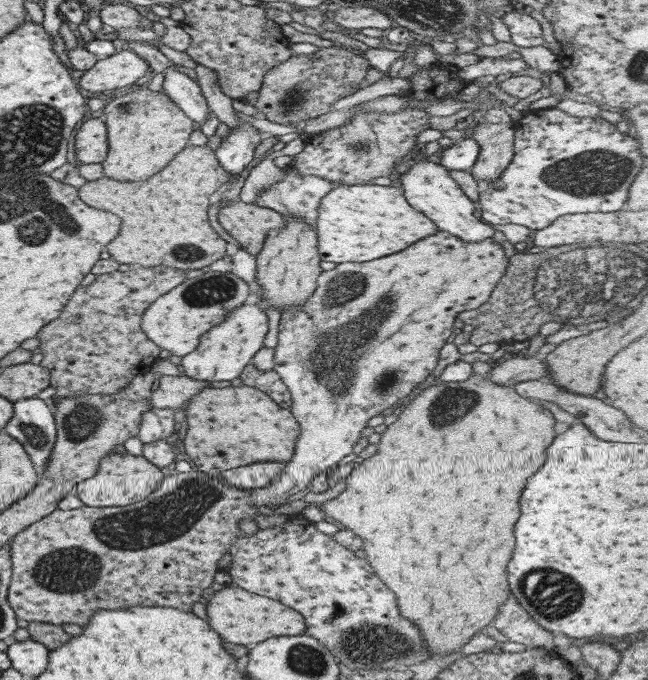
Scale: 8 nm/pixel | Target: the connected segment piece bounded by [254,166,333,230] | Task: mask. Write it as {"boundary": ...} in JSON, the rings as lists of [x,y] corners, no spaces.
{"boundary":[[[288,166],[283,168],[283,173],[283,180],[257,196],[255,206],[275,210],[285,219],[301,218],[309,228],[316,230],[317,206],[333,184],[319,176],[299,175]]]}

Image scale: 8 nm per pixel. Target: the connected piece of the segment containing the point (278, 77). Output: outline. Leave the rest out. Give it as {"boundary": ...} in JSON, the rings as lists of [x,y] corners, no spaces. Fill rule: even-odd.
{"boundary":[[[321,47],[307,56],[289,56],[287,60],[279,62],[271,70],[263,74],[263,81],[257,97],[251,101],[258,114],[271,122],[283,125],[295,125],[316,116],[325,115],[331,110],[331,104],[346,95],[352,94],[361,88],[367,71],[367,59],[353,54],[343,47]]]}

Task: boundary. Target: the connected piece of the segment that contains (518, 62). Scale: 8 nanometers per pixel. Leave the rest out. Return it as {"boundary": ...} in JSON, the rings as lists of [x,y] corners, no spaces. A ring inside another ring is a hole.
{"boundary":[[[511,55],[511,60],[503,60],[502,58],[484,57],[475,64],[467,66],[467,70],[459,68],[457,75],[461,80],[469,80],[474,82],[477,78],[483,76],[495,77],[499,74],[515,73],[525,67],[525,62],[520,57]]]}

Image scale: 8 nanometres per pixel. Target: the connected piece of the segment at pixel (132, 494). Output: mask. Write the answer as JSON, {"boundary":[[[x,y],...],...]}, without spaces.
{"boundary":[[[111,452],[101,458],[91,478],[76,484],[76,497],[83,505],[95,506],[95,508],[127,506],[147,498],[159,486],[164,475],[164,469],[157,468],[142,456]]]}

